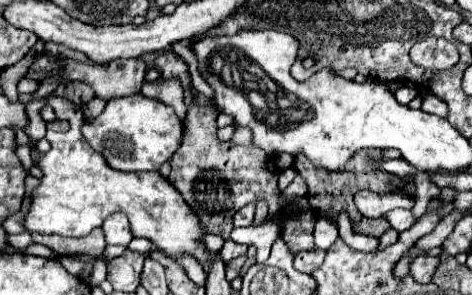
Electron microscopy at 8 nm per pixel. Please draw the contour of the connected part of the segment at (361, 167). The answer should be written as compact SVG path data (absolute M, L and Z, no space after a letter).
M364 149L364 151L356 151L352 155L352 159L342 167L342 171L330 171L326 167L314 167L310 163L310 159L306 159L304 155L298 155L294 161L294 167L298 169L298 173L306 179L308 183L308 201L312 205L312 209L316 211L316 215L324 215L332 221L336 221L336 215L340 209L346 209L350 213L350 219L358 219L358 211L354 207L354 193L360 189L370 189L370 191L402 191L402 179L384 171L374 171L368 165L368 159L400 159L400 153L396 149Z

